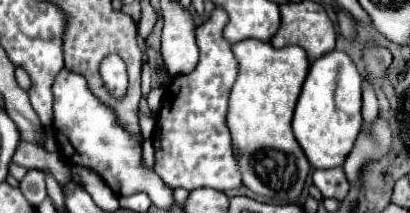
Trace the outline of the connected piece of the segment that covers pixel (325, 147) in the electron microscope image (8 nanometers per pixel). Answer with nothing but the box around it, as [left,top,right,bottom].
[292,50,362,170]

